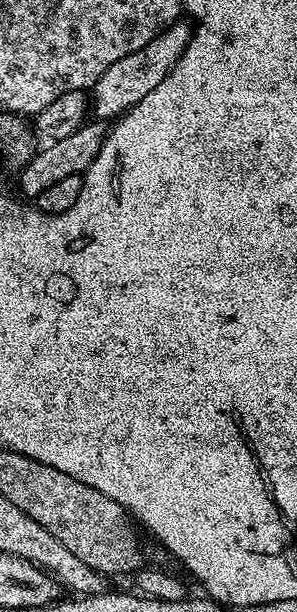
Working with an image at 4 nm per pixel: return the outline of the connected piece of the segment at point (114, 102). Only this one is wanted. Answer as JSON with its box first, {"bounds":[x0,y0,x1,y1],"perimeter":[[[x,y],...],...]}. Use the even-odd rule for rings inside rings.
{"bounds":[91,21,193,121],"perimeter":[[[184,21],[173,23],[166,27],[161,34],[156,35],[143,49],[123,57],[123,61],[115,61],[103,77],[99,77],[91,88],[91,111],[98,120],[113,121],[130,112],[167,77],[170,69],[179,61],[179,57],[187,49],[187,45],[193,36],[193,27]],[[110,119],[110,120],[109,120]]]}

